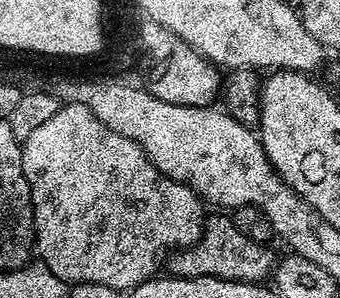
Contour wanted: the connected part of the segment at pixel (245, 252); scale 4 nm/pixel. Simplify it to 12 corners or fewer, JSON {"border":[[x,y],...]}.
{"border":[[233,216],[169,254],[175,277],[265,282],[276,264]]}

